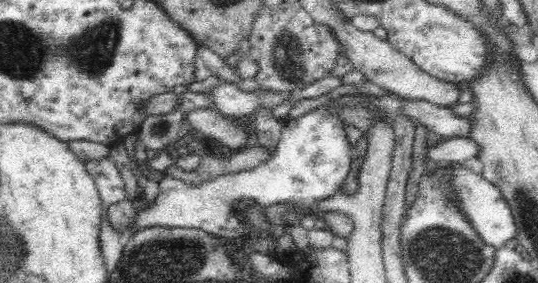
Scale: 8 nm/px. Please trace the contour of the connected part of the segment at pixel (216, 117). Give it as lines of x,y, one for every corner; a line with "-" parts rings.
198,108
185,115
186,129
196,130
202,137
212,137
223,145
238,149
248,141
239,122
228,119
214,108

